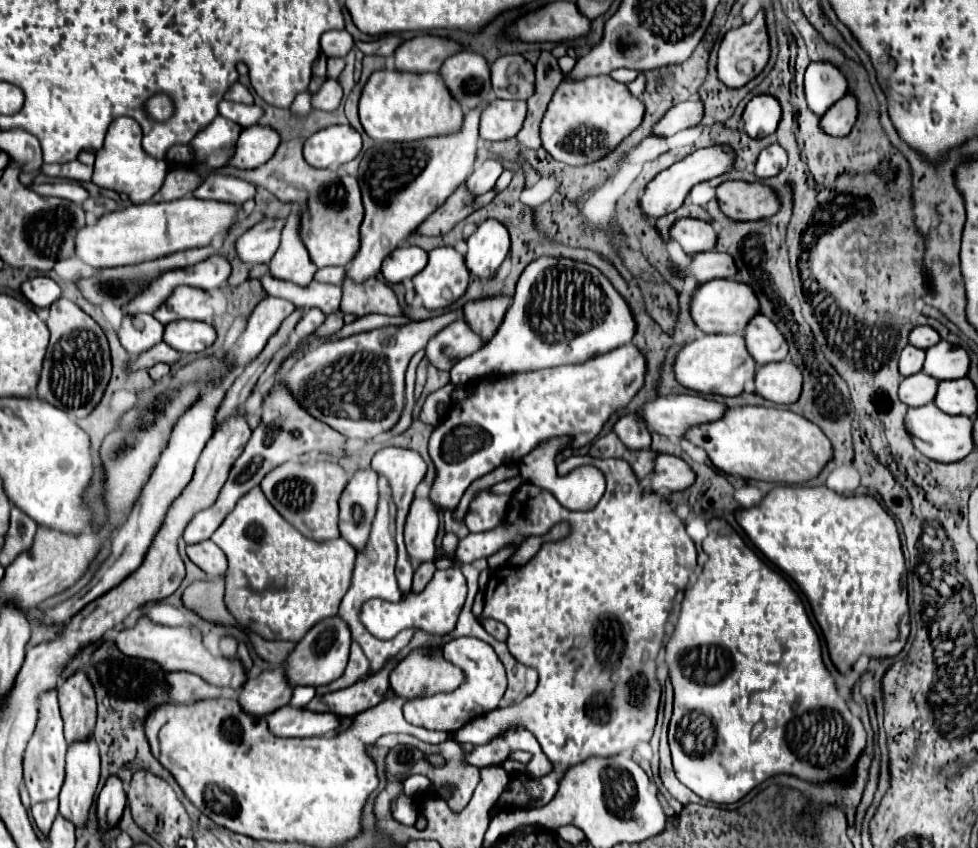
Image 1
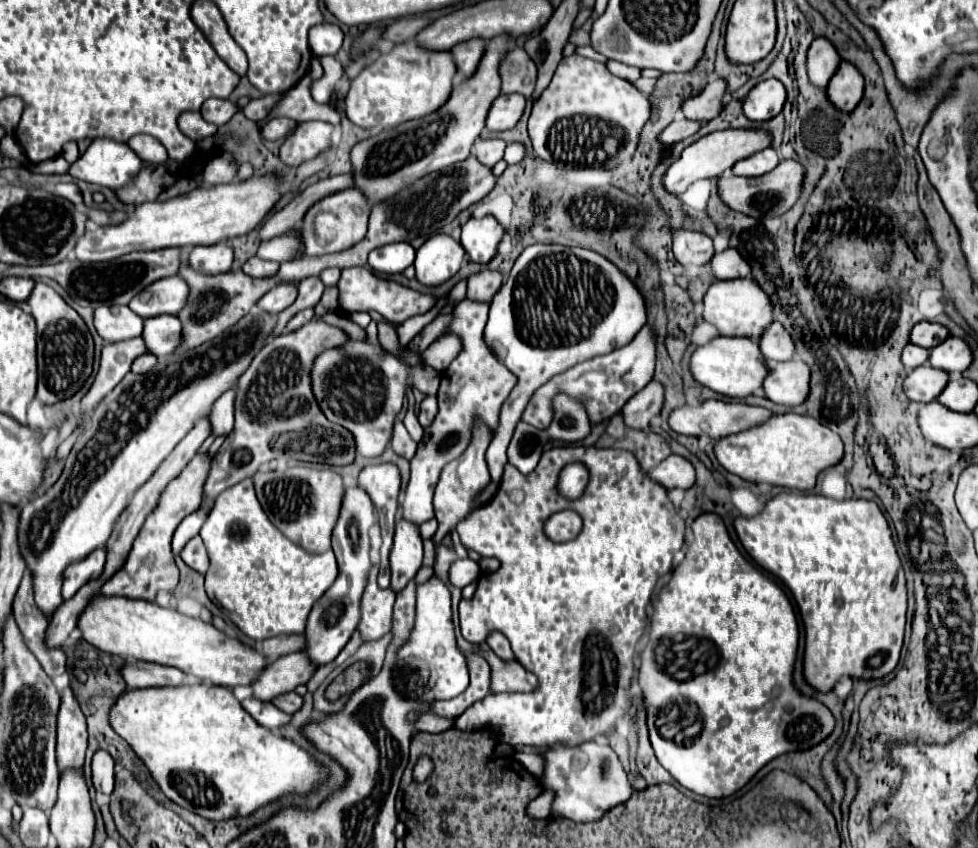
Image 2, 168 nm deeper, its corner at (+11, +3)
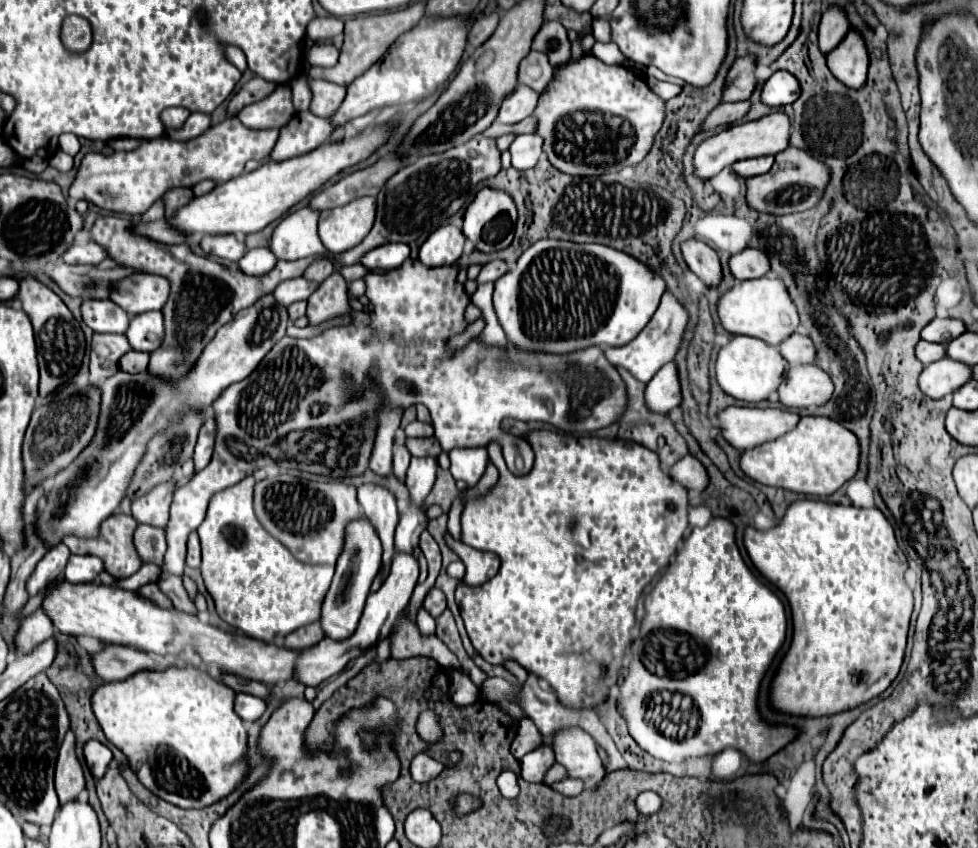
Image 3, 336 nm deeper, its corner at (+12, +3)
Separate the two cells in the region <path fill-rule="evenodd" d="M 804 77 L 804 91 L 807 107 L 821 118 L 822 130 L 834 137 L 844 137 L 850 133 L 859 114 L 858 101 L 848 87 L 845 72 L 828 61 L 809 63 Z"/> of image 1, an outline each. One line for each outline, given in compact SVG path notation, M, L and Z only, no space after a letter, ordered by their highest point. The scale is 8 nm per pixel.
M828 61L811 62L805 71L803 83L807 107L822 118L824 112L850 91L848 80L843 70Z
M849 91L834 103L821 118L822 130L834 137L844 137L850 133L859 114L857 97Z

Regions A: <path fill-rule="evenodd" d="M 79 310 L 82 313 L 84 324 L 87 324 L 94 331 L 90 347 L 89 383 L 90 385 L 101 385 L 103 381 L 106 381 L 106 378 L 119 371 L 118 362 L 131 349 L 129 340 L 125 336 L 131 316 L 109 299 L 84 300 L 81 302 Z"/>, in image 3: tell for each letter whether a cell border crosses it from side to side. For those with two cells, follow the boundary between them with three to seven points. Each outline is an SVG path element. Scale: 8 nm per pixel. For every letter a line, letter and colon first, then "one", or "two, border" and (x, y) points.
A: two, border (94, 333), (110, 332), (124, 334)

